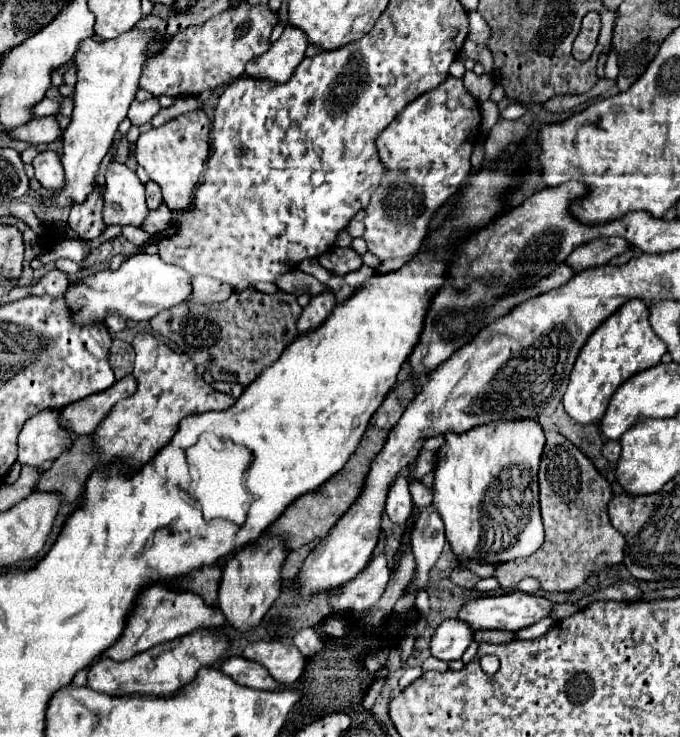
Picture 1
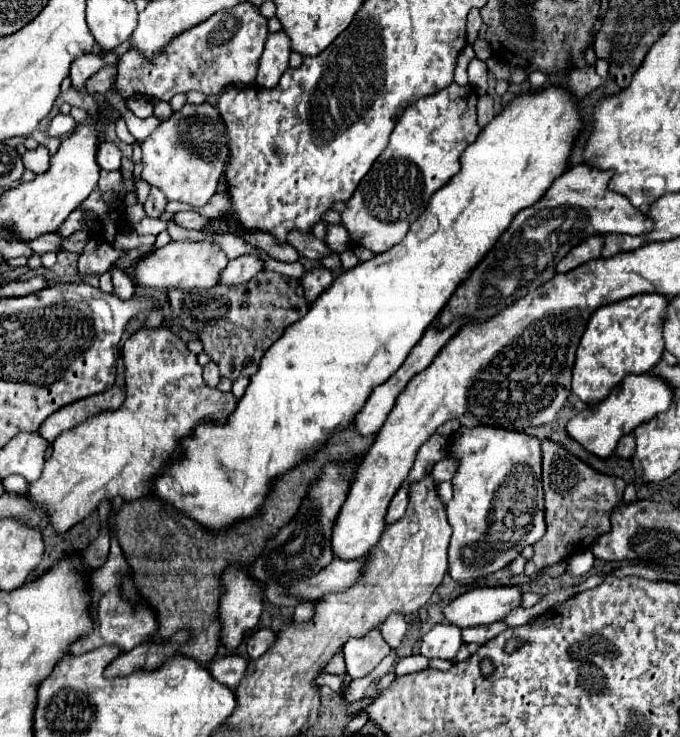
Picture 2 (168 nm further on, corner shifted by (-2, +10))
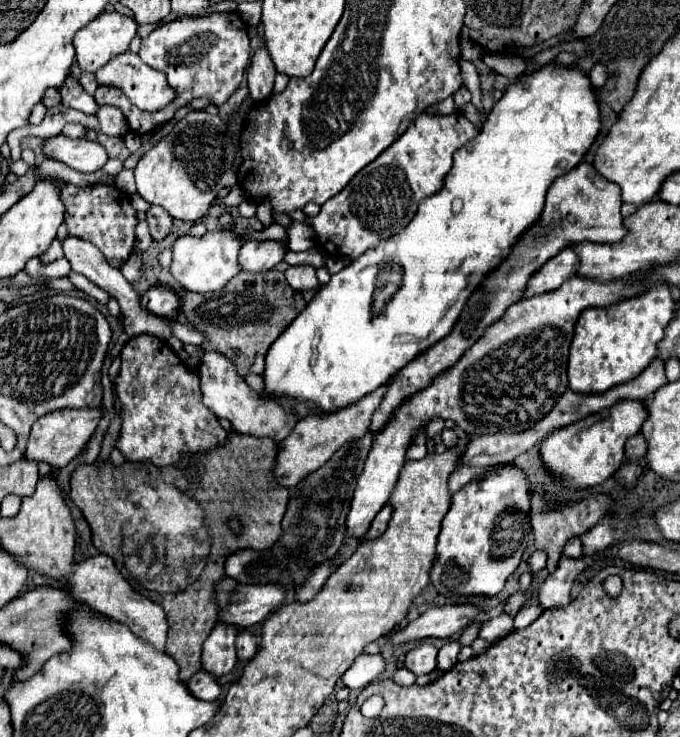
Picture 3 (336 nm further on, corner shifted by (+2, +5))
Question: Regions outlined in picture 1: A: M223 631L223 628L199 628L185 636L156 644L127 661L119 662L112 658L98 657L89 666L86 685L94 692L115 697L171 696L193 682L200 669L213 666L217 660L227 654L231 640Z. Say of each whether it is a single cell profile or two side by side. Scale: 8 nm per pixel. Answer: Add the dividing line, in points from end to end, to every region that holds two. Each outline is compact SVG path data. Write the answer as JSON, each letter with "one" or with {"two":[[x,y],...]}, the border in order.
{"A":"one"}

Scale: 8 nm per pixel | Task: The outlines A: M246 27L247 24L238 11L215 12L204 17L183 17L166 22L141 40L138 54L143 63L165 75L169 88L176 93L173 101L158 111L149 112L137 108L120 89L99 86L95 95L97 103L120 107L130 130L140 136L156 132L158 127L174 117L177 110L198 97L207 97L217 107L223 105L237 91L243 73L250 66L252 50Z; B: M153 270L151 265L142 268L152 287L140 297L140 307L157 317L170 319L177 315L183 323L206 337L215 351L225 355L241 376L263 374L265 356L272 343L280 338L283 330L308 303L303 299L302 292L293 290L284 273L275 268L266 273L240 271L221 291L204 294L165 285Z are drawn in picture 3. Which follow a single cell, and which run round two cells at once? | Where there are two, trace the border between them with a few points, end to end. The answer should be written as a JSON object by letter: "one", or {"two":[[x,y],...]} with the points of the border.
{"A":"one","B":{"two":[[152,286],[169,288],[176,295],[178,299],[177,314]]}}

